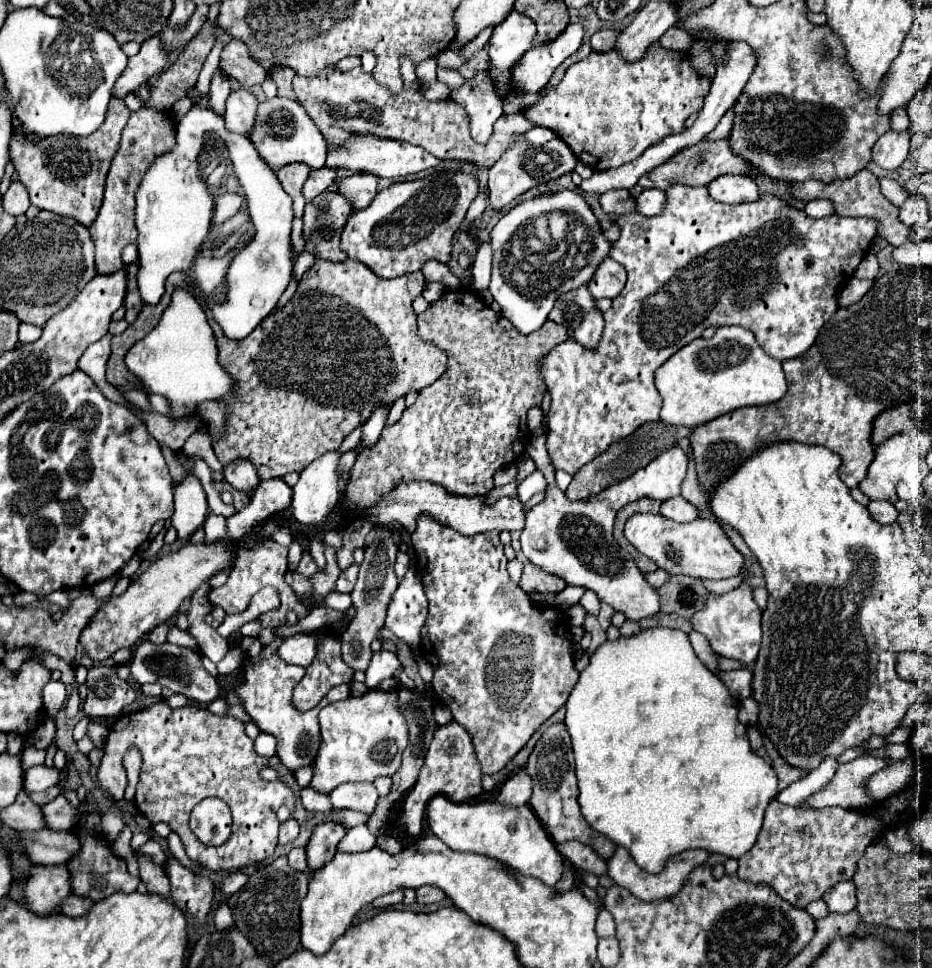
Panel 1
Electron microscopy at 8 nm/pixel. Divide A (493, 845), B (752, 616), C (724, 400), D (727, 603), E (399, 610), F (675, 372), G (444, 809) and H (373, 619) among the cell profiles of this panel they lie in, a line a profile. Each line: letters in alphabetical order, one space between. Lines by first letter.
A G
B D
C F
E
H

